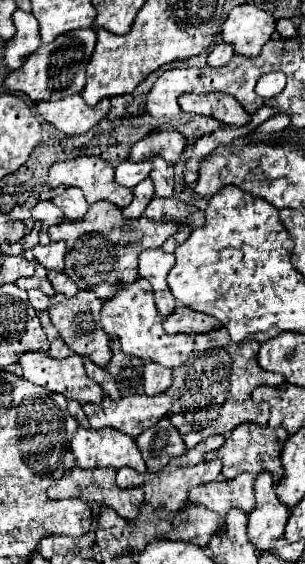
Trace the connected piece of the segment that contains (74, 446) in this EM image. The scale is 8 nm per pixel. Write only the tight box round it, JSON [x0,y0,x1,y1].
[71,428,147,474]

